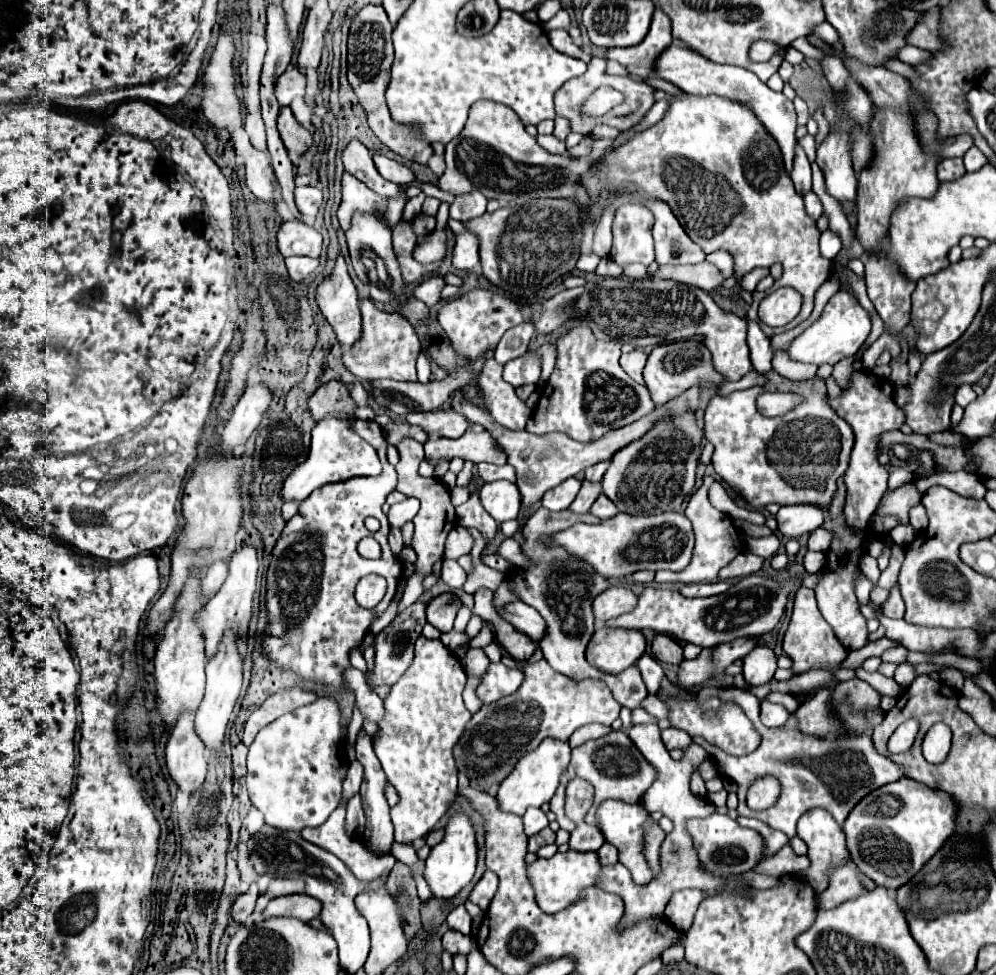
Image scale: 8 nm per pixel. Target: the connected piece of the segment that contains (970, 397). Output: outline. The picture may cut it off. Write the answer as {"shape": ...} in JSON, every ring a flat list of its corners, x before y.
{"shape":[[964,384,964,386,958,388,958,392,956,392,956,404,960,404,962,408,966,408,974,400,976,400,976,392,972,390,972,386]]}

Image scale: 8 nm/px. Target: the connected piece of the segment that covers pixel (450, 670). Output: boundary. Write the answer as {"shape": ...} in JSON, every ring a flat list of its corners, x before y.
{"shape":[[418,638,414,660,406,674,390,688,384,700,384,720,378,724,374,752,388,782,398,792,398,804,390,808,394,838,402,844,420,842,446,814,456,796,454,746,472,714,462,702,466,673,460,660,440,642]]}

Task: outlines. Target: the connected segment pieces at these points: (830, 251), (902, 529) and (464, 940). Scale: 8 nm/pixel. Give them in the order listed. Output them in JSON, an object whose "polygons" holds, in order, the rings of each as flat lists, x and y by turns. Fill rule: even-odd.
{"polygons":[[[830,230,822,232,822,236,820,236,820,254,826,260,832,260,840,252,840,246,842,246,840,238,834,232,830,232]],[[902,524,902,526,896,526,890,530,890,536,898,546,908,546,916,538,916,534,918,534,918,530,914,530,910,524,906,524,906,526]],[[448,930,448,932,442,936,442,948,444,948,446,952,450,952,452,956,456,956,456,954,468,956,470,950,472,950,472,938,470,938,470,936,464,936,464,934,460,934,460,932]]]}

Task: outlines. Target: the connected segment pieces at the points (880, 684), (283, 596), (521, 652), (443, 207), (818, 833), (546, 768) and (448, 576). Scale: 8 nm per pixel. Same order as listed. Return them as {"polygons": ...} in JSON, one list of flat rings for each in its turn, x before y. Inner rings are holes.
{"polygons":[[[858,668,858,678,860,680,866,680,868,684,872,684,880,694,884,694,884,696,892,696,892,698,896,698,900,692,902,692,902,688,894,682,894,678,886,678,886,676,882,676,880,672,866,672,864,668]],[[356,420,354,430,364,438,380,456,382,474,370,478,350,478,338,484,326,484,314,490,302,504,296,516,292,516,282,536,272,550,272,562,266,578,266,618,268,626,262,634,264,656,276,668,290,670,304,680,320,682,326,686,346,688,344,670,350,668,350,652,360,648,364,636,376,618,384,614,396,594,396,586,402,578,404,566,388,546,390,524,382,512,386,496,396,490,396,470,386,460,386,434,374,420],[374,516,380,520,380,530,370,532,364,526,364,518],[364,536,372,536,382,546,378,560,366,560,358,554,356,546],[366,574,384,576,388,582,382,602,366,610,358,606,354,588]],[[500,616,492,620,494,628,496,628,496,638,498,642,508,650,508,654,518,660,518,662,528,662,530,656,536,650,536,644,522,632,518,632,512,624,504,622]],[[440,204,436,230,430,232,414,248,414,258,420,264,428,264,428,262,434,262,434,260,442,260,446,256,446,226,448,226,448,204]],[[814,808,808,810,806,814,802,814,802,818,798,820,798,836,806,842,808,846,808,858,810,858,810,868,800,872,800,876,812,884,812,888,816,890,816,894,822,894,828,888,828,870,834,866,842,866,848,862,850,854,846,848,846,838,842,828,834,822,834,818,830,818,830,814,826,814,826,810,822,808]],[[544,738,538,748,534,748,526,756,522,756,518,760,516,768,510,772,510,776,504,778,504,782,500,784,496,798,502,806,502,810,522,816,526,812,526,808,530,808,530,806,540,808,542,804,550,802,556,788,560,786,560,776,566,772,566,766,570,764,571,750,568,742,556,742,556,738]],[[446,560,442,564,442,580,452,588,462,588,462,584,466,582,466,572,456,560]]]}

